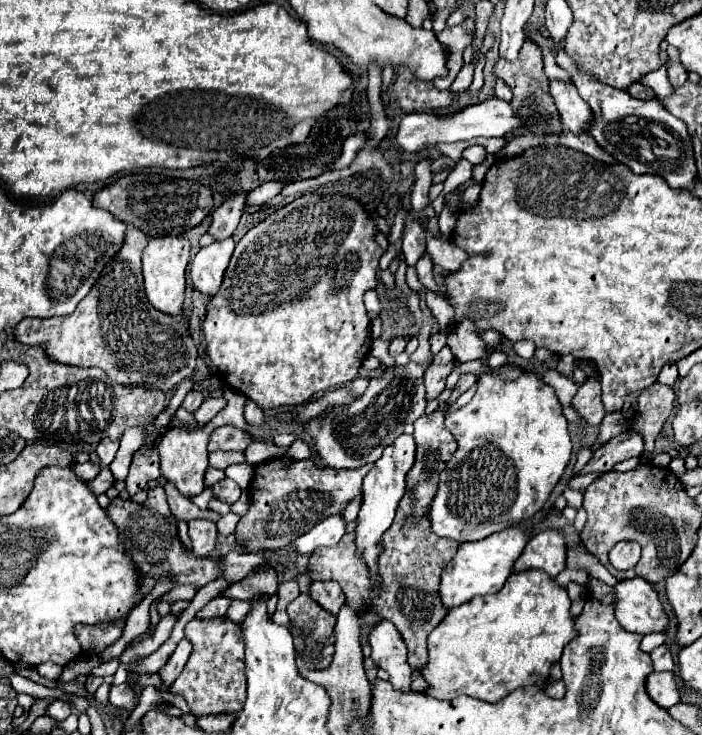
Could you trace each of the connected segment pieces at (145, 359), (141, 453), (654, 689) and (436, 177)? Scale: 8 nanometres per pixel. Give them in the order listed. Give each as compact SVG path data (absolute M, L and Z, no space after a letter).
M129 226L119 254L103 268L103 274L73 314L47 320L25 318L13 328L15 338L29 346L45 342L47 354L55 362L87 368L97 366L119 384L143 384L165 392L175 388L193 374L199 348L189 334L183 314L163 314L147 302L141 274L141 252L145 246L147 236Z
M141 448L135 452L129 476L125 480L127 492L137 494L149 486L153 486L159 478L159 452L157 448Z
M673 672L651 674L647 678L647 692L661 708L671 708L681 702L681 690Z
M441 156L441 158L433 160L433 164L431 164L431 172L433 172L433 184L443 182L443 180L449 176L449 172L451 172L453 168L455 168L455 162L453 162L451 158L447 158L447 156Z

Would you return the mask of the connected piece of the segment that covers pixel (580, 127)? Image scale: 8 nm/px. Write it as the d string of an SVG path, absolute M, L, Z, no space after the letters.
M551 80L549 94L555 100L563 130L581 134L587 128L587 124L591 122L591 110L587 106L587 102L579 96L577 88L571 82Z

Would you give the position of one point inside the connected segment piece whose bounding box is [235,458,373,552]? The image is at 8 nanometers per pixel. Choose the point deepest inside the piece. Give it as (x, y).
(288, 496)

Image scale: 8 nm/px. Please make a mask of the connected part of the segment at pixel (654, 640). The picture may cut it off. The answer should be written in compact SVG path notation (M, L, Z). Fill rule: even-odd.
M647 634L647 636L643 636L641 650L643 650L643 652L651 652L651 650L655 650L657 646L661 646L663 642L665 642L665 634Z

